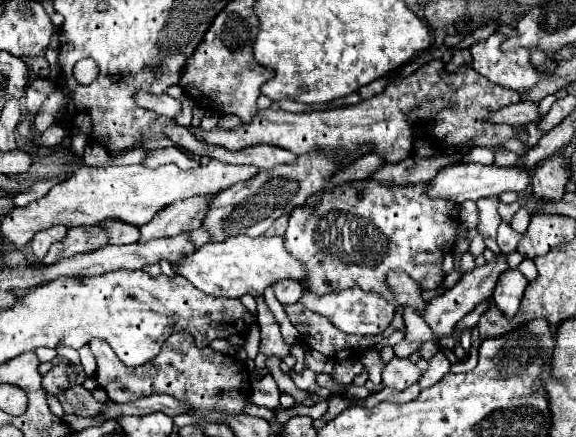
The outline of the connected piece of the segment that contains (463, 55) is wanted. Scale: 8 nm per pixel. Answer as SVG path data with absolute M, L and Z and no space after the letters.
M455 50L455 52L453 52L453 58L445 64L445 70L447 70L447 72L455 72L459 66L463 66L463 64L467 64L467 62L471 62L469 50Z

